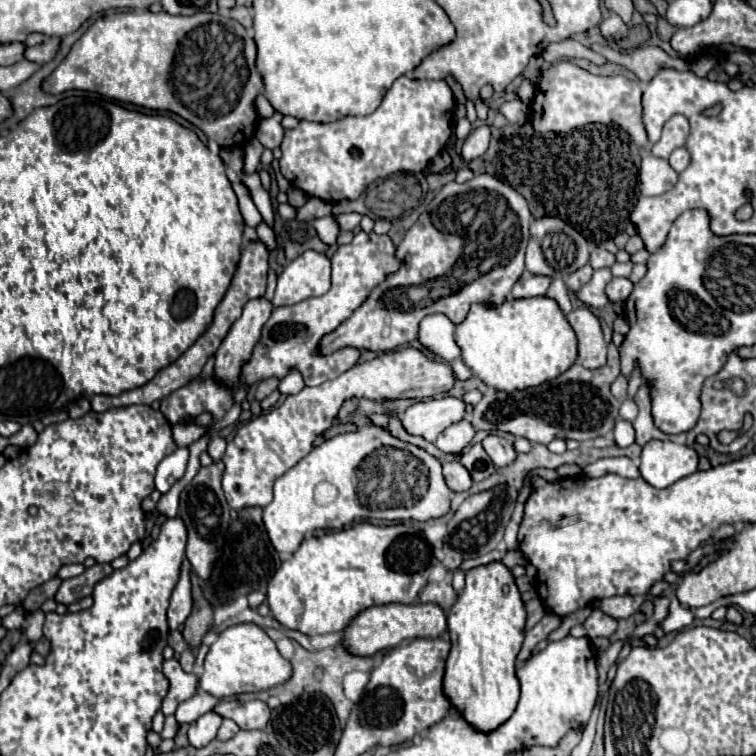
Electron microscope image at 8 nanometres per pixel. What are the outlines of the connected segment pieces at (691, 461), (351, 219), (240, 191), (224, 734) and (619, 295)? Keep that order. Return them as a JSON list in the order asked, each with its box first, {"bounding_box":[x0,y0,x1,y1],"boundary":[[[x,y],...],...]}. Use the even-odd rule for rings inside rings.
[{"bounding_box":[640,440,711,484],"boundary":[[[652,440],[642,450],[640,474],[648,484],[674,484],[682,476],[690,476],[699,470],[708,470],[711,464],[706,457],[700,457],[691,447]]]},{"bounding_box":[336,212,362,230],"boundary":[[[352,212],[352,214],[338,214],[336,220],[338,220],[338,224],[340,224],[342,230],[354,230],[354,228],[360,226],[362,216],[356,214],[356,212]]]},{"bounding_box":[228,170,262,228],"boundary":[[[228,170],[228,178],[230,178],[232,188],[234,188],[236,196],[238,196],[238,202],[240,202],[240,212],[242,212],[242,218],[244,218],[246,226],[252,226],[252,228],[260,226],[260,224],[262,224],[262,216],[260,216],[260,212],[256,210],[256,206],[254,206],[252,198],[248,196],[248,190],[246,190],[246,188],[238,182],[238,178],[236,178],[236,174],[234,174],[232,170]]]},{"bounding_box":[218,720,240,740],"boundary":[[[224,720],[218,730],[218,740],[230,740],[238,730],[240,728],[238,728],[238,724],[234,724],[234,720]]]},{"bounding_box":[606,278,634,302],"boundary":[[[612,278],[612,282],[606,286],[606,294],[612,302],[622,302],[630,296],[634,284],[630,282],[630,278]]]}]

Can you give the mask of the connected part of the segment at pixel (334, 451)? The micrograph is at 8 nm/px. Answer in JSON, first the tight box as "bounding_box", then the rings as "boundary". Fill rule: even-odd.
{"bounding_box":[264,426,450,554],"boundary":[[[364,426],[356,432],[340,434],[322,442],[320,446],[314,446],[308,456],[304,456],[296,466],[286,470],[274,482],[274,500],[264,508],[264,528],[276,552],[294,554],[300,542],[304,540],[304,534],[316,528],[340,530],[360,520],[400,522],[400,520],[414,518],[424,522],[430,518],[444,516],[448,512],[448,494],[450,490],[442,476],[442,464],[434,456],[430,456],[418,446],[406,444],[390,436],[380,426]],[[320,482],[330,482],[336,488],[336,498],[330,504],[318,504],[314,500],[314,490]]]}

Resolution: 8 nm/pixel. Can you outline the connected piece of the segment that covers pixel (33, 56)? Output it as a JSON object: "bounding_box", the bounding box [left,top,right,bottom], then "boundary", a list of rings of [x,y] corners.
{"bounding_box":[24,38,58,64],"boundary":[[[46,38],[42,44],[36,44],[32,48],[26,48],[24,52],[24,58],[30,60],[30,62],[36,62],[36,64],[44,64],[44,62],[50,62],[56,54],[56,48],[58,48],[58,38]]]}

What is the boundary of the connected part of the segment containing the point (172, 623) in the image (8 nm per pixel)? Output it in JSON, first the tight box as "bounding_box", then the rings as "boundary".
{"bounding_box":[168,560,192,630],"boundary":[[[184,560],[180,580],[170,596],[170,608],[168,608],[168,626],[170,630],[176,630],[192,610],[192,594],[190,594],[190,562]]]}

